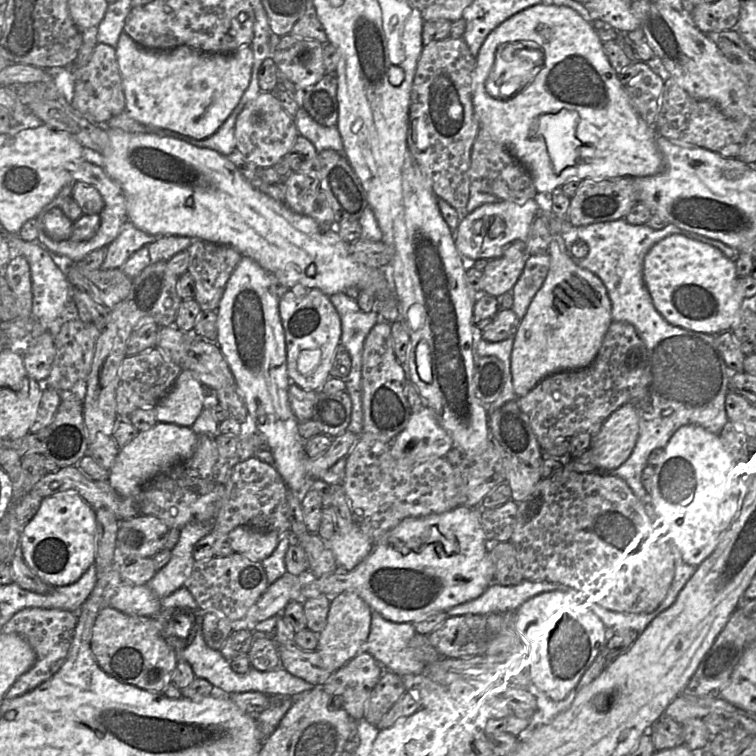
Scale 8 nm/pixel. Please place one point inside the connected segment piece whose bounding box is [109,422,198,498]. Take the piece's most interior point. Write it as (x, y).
(152, 451)

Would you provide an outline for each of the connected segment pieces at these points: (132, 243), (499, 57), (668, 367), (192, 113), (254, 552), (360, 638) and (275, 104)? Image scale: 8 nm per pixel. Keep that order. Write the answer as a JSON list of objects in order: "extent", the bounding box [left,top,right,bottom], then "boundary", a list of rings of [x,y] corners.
[{"extent":[100,221,163,269],"boundary":[[[127,221],[116,239],[106,247],[106,256],[100,269],[121,268],[134,252],[160,237],[163,236],[148,234]]]},{"extent":[486,41,539,92],"boundary":[[[516,41],[501,44],[495,54],[494,66],[486,81],[486,89],[488,92],[488,85],[499,86],[499,90],[505,82],[514,77],[521,77],[524,80],[523,73],[533,71],[538,64],[531,60],[519,59],[517,54],[519,50],[526,49],[526,47],[539,49],[538,44],[531,41]]]},{"extent":[573,218,740,517],"boundary":[[[621,218],[577,227],[577,238],[587,243],[589,253],[583,259],[573,259],[578,266],[589,270],[600,278],[611,301],[613,321],[623,321],[633,325],[648,350],[650,360],[649,383],[644,387],[644,397],[637,403],[641,408],[641,420],[640,437],[633,455],[635,468],[625,476],[611,477],[620,480],[622,485],[634,490],[653,517],[659,514],[658,504],[652,493],[652,481],[657,474],[657,465],[659,466],[665,460],[665,457],[663,457],[664,450],[676,431],[683,426],[693,427],[716,436],[728,446],[728,432],[735,427],[729,420],[726,411],[726,397],[730,390],[729,368],[717,346],[717,335],[699,333],[670,324],[655,308],[644,281],[643,262],[646,254],[657,242],[673,234],[684,235],[709,244],[719,249],[733,261],[736,261],[740,255],[738,250],[720,241],[683,230],[674,224],[667,224],[660,230],[654,230],[646,224],[632,225],[625,218]]]},{"extent":[115,32,253,140],"boundary":[[[125,32],[115,52],[129,117],[196,140],[213,135],[229,117],[249,85],[253,66],[253,51],[247,45],[232,53],[204,53],[186,45],[155,51],[140,46]]]},{"extent":[227,526,280,562],"boundary":[[[237,526],[228,534],[227,542],[235,552],[252,561],[261,562],[276,549],[280,536],[276,532],[263,532],[247,526]]]},{"extent":[318,592,372,670],"boundary":[[[342,592],[331,598],[326,628],[319,635],[318,653],[329,668],[339,670],[366,652],[371,632],[372,609],[357,594]]]},{"extent":[235,91,298,168],"boundary":[[[261,91],[242,109],[235,122],[236,149],[258,168],[277,164],[287,155],[298,135],[294,118],[283,109],[273,92]]]}]

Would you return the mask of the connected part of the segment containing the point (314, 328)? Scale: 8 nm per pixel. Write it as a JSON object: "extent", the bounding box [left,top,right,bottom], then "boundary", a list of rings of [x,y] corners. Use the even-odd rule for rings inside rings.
{"extent":[279,285,341,391],"boundary":[[[296,285],[279,299],[279,314],[281,317],[286,342],[287,371],[291,383],[307,391],[320,391],[331,377],[335,352],[341,344],[341,321],[330,297],[320,289],[307,290]]]}

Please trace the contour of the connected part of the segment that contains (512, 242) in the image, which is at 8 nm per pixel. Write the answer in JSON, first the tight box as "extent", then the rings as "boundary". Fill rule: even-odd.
{"extent":[455,199,539,264],"boundary":[[[535,199],[523,204],[504,200],[483,204],[460,220],[455,232],[455,246],[467,264],[482,258],[497,259],[520,254],[525,251],[531,223],[539,211]]]}

